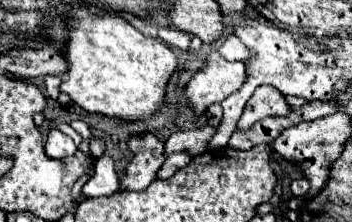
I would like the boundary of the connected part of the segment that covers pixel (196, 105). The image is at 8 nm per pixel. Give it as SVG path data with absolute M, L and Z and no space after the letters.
M211 52L185 86L187 104L195 116L203 116L211 104L223 102L229 94L237 92L243 80L243 62L227 62L219 52Z

